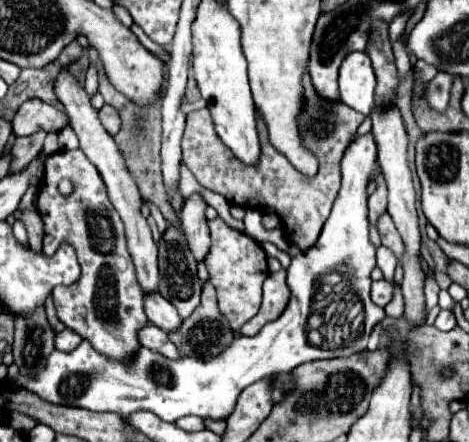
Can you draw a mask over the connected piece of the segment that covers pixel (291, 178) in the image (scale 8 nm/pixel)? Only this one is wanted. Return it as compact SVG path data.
M309 74L305 84L307 84L307 104L305 114L299 120L303 128L303 144L307 144L307 148L311 148L311 152L315 152L319 160L319 176L311 180L307 180L307 176L299 176L299 172L291 168L289 160L285 160L285 156L279 156L279 152L271 148L267 140L267 128L259 116L257 116L259 136L263 136L265 142L259 168L245 168L245 164L239 164L239 160L235 160L235 156L227 152L227 146L219 140L219 136L215 136L215 128L211 124L211 114L207 112L207 108L193 110L187 114L187 128L181 144L183 164L193 172L193 176L199 180L201 186L225 196L229 204L237 204L243 208L245 206L275 208L281 224L285 224L285 234L289 242L293 242L299 248L309 248L319 238L319 232L325 220L329 218L329 212L341 186L341 166L339 166L341 158L345 154L351 136L365 120L363 114L355 112L353 108L347 108L343 102L323 104L323 100L319 100L319 96L315 96L315 90L311 88Z

